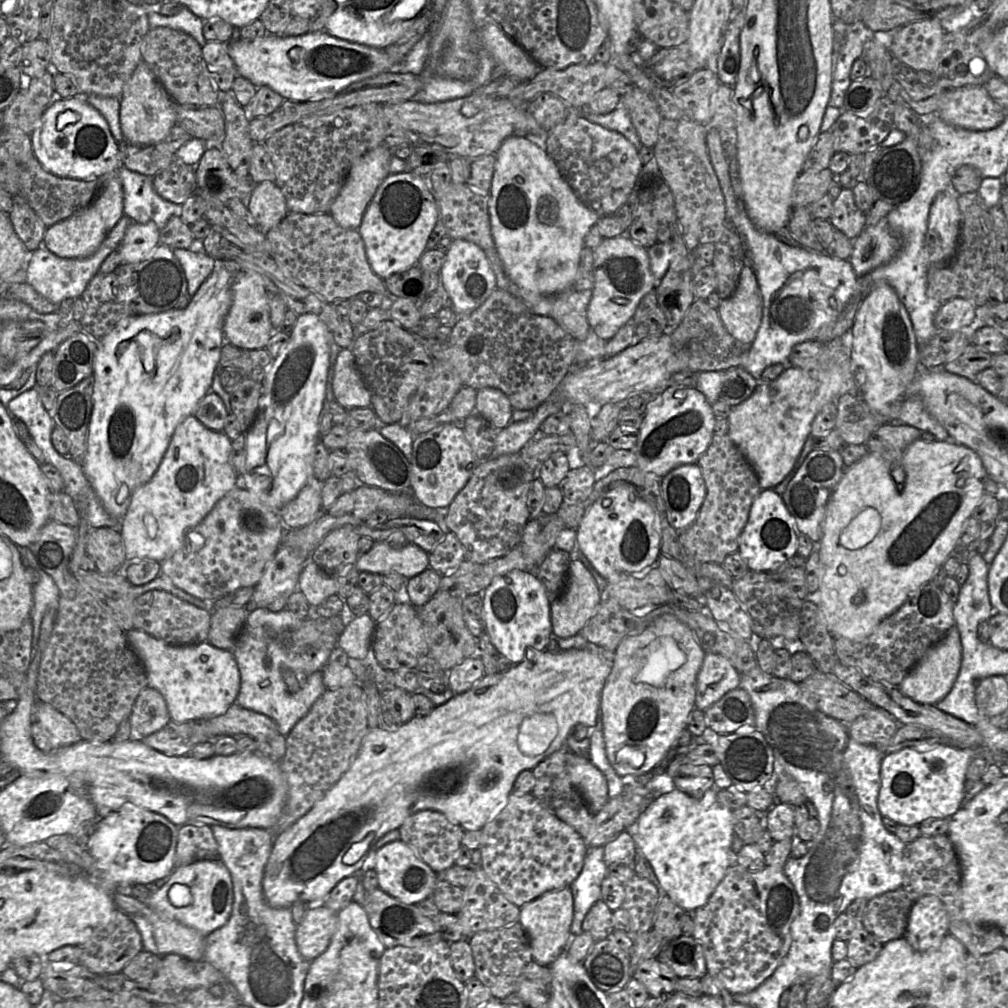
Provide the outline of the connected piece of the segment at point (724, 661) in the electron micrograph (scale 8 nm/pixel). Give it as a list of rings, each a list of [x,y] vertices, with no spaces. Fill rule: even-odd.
[[[705,653],[696,678],[695,708],[705,711],[725,693],[739,688],[740,676],[726,657]]]

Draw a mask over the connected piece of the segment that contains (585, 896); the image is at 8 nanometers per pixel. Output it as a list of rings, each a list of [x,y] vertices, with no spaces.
[[[588,847],[583,867],[570,884],[573,894],[573,919],[571,935],[582,933],[582,922],[595,902],[601,899],[601,884],[607,875],[604,847]]]

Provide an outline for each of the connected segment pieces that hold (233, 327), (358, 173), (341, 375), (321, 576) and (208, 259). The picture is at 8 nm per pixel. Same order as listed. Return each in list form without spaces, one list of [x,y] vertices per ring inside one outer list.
[[[251,270],[237,272],[232,284],[232,302],[224,319],[225,340],[237,348],[265,349],[275,330],[270,321],[268,292],[261,276]]]
[[[384,144],[359,157],[350,167],[341,190],[333,201],[329,214],[346,229],[357,229],[361,224],[364,212],[383,180],[390,174],[389,162],[392,150]]]
[[[351,348],[340,351],[336,359],[332,389],[337,401],[346,410],[371,406],[371,397],[358,372]]]
[[[310,559],[300,574],[297,590],[311,607],[316,607],[329,596],[338,595],[338,580],[337,577],[327,575]]]
[[[175,248],[173,254],[179,260],[187,279],[187,290],[191,298],[196,294],[201,284],[216,268],[216,260],[201,249]]]

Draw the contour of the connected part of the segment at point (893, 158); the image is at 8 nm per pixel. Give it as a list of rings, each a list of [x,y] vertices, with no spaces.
[[[907,137],[900,144],[883,147],[872,166],[867,181],[874,193],[874,202],[867,213],[866,226],[876,225],[886,218],[893,209],[907,201],[919,185],[921,172],[921,151],[915,140]]]

